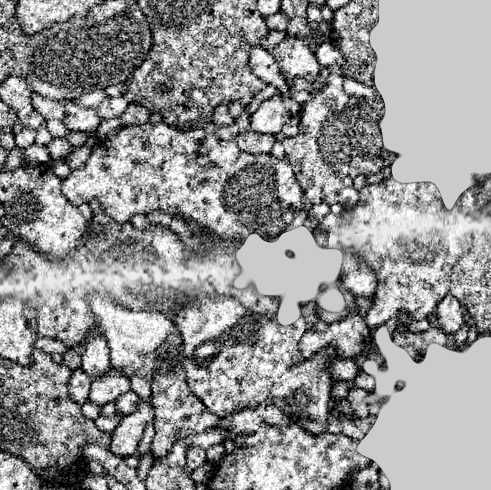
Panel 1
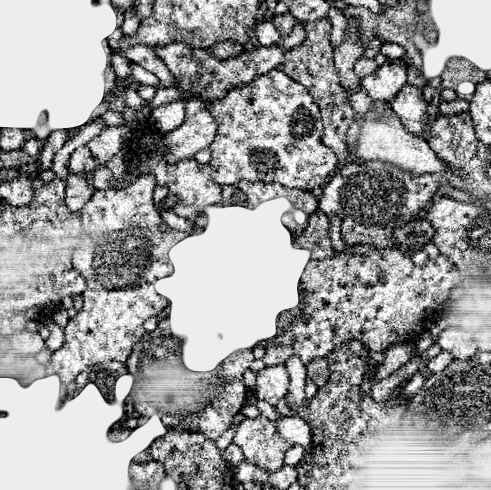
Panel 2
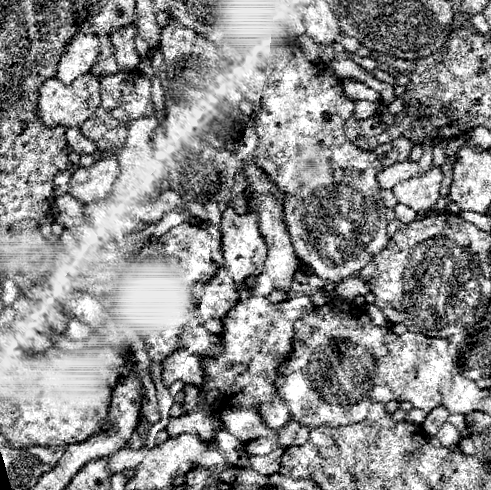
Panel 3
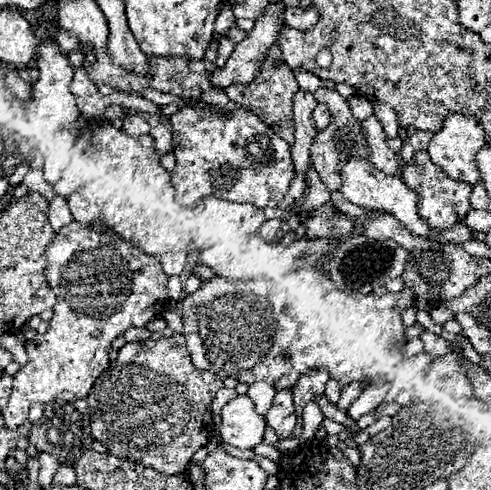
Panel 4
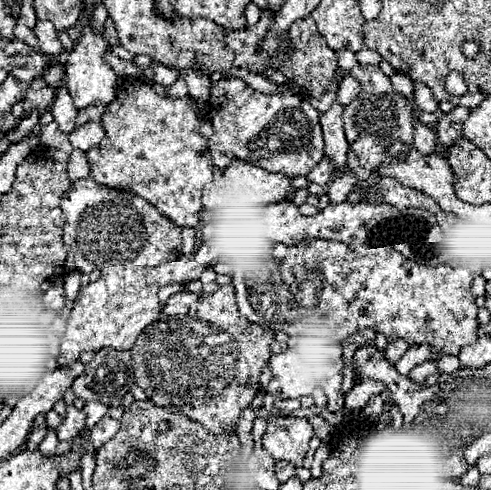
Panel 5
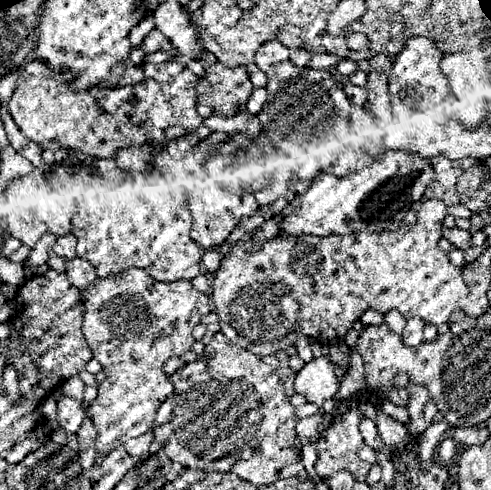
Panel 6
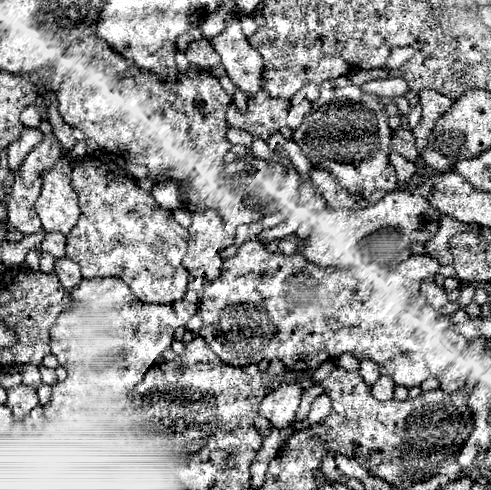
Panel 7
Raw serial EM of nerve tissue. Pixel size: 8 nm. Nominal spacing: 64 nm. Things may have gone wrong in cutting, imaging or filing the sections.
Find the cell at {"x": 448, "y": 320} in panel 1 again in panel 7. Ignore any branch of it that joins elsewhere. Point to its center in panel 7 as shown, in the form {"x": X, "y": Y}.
{"x": 68, "y": 272}

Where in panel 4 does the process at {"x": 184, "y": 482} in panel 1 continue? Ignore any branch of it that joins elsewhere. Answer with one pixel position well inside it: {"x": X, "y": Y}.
{"x": 252, "y": 7}

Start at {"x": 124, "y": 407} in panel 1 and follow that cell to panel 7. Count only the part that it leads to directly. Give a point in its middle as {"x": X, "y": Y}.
{"x": 348, "y": 133}

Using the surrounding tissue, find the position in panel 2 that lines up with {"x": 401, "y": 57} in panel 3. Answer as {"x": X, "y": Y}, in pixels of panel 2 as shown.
{"x": 405, "y": 410}

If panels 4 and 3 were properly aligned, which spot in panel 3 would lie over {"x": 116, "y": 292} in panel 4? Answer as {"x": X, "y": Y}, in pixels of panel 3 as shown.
{"x": 344, "y": 349}

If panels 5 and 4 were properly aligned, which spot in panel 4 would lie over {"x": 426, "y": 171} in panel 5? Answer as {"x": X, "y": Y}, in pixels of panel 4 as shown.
{"x": 391, "y": 196}

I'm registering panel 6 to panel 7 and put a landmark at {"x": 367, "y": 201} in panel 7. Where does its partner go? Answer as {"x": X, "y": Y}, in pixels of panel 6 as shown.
{"x": 361, "y": 163}

